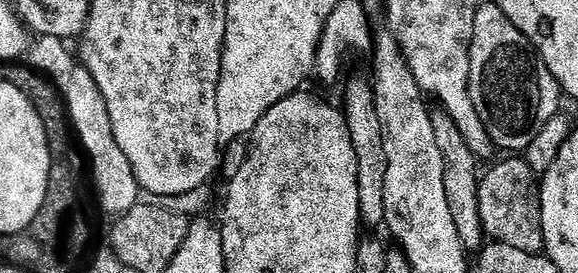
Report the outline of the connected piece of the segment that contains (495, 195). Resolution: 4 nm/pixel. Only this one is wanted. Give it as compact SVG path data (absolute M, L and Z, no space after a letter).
M512 155L509 161L500 161L492 170L487 174L486 172L481 176L480 179L480 194L478 195L478 211L482 215L482 227L484 228L485 234L493 242L509 245L510 247L518 247L518 251L526 251L527 253L540 253L544 249L544 232L542 231L542 203L540 202L540 181L538 180L538 173L535 173L530 166L524 161L519 161L519 156Z

